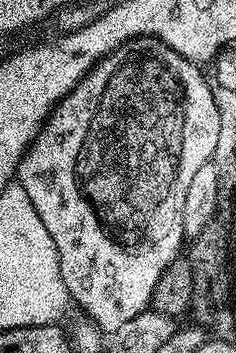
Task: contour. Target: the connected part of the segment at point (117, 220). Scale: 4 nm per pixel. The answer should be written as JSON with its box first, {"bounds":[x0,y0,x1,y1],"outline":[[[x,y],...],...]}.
{"bounds":[16,37,220,333],"outline":[[[135,37],[129,43],[116,48],[112,54],[105,55],[82,80],[58,102],[54,112],[47,119],[42,130],[38,132],[34,142],[24,153],[18,166],[16,181],[28,193],[28,201],[40,213],[40,221],[44,221],[44,229],[48,229],[52,237],[52,245],[56,245],[56,253],[60,257],[60,277],[64,277],[64,285],[68,289],[71,300],[83,311],[89,322],[98,326],[103,333],[112,333],[120,329],[120,325],[132,321],[141,311],[150,307],[150,298],[156,289],[156,281],[172,265],[172,261],[183,254],[184,244],[184,200],[188,194],[188,184],[198,172],[216,146],[216,137],[220,137],[220,109],[216,109],[214,94],[210,88],[209,78],[202,75],[203,68],[188,61],[176,49],[153,37]]]}

